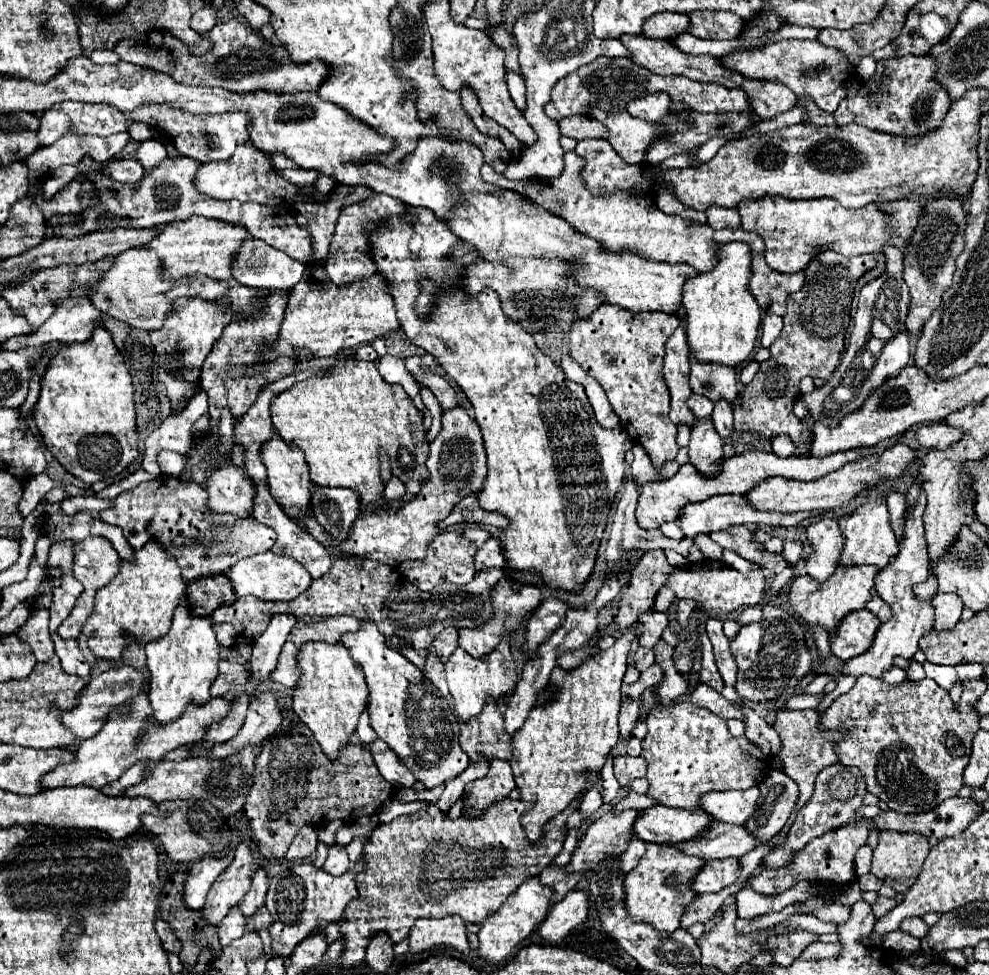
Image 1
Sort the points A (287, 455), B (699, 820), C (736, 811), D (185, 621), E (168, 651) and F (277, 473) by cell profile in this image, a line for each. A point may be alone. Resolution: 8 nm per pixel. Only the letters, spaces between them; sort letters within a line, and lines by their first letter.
A F
B
C
D E

